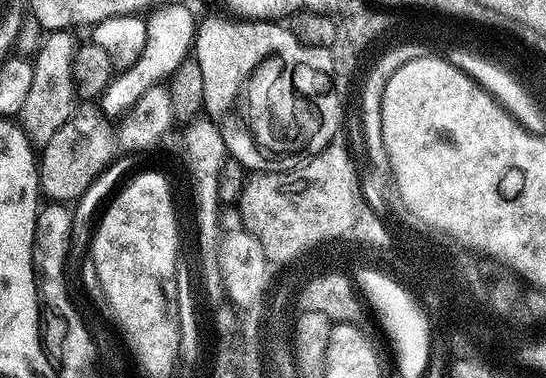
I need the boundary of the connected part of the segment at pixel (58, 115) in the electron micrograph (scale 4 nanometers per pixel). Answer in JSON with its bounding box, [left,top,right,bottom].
[18,31,78,147]

